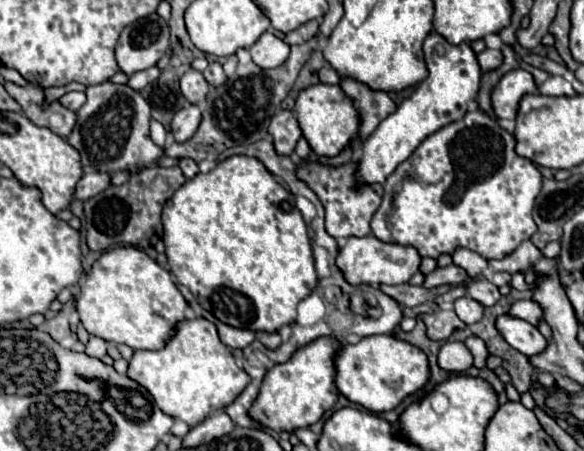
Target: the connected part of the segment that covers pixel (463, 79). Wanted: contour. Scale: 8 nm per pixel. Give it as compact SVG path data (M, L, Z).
M432 31L424 39L424 59L428 77L418 83L414 87L414 93L410 97L404 97L396 111L390 113L364 141L362 159L358 161L358 181L384 183L386 177L412 155L420 141L424 141L440 127L460 121L468 109L468 103L476 97L482 71L470 45L450 45L442 35Z

